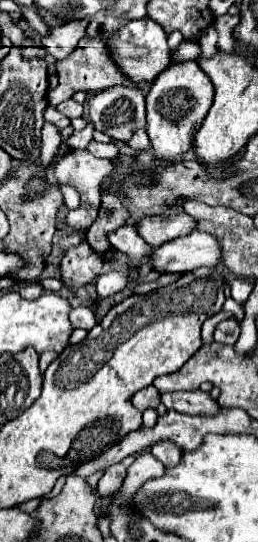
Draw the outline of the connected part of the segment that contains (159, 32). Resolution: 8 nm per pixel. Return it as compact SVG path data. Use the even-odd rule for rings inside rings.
M145 16L145 18L137 20L137 22L131 22L131 24L123 26L121 30L117 30L111 36L111 40L107 40L107 48L111 52L111 58L133 80L133 84L151 82L171 62L171 54L169 54L169 46L167 46L167 36L165 36L163 28L155 20L151 20L149 16Z

